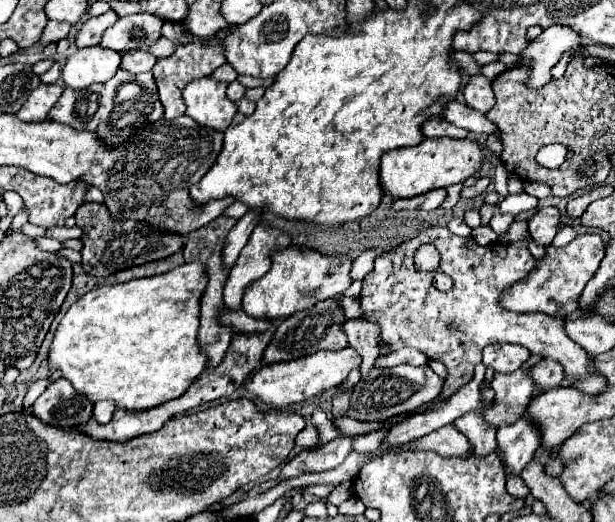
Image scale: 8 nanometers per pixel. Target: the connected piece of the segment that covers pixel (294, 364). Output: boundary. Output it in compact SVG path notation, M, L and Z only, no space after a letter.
M347 346L345 350L339 350L339 352L321 350L321 352L315 352L311 356L291 360L291 362L275 362L271 366L261 366L243 384L243 388L251 396L255 396L261 402L265 402L267 406L271 406L273 410L281 410L289 404L309 400L313 396L323 394L329 388L339 386L347 378L347 374L351 372L351 368L359 368L359 364L361 364L361 356L351 346Z

